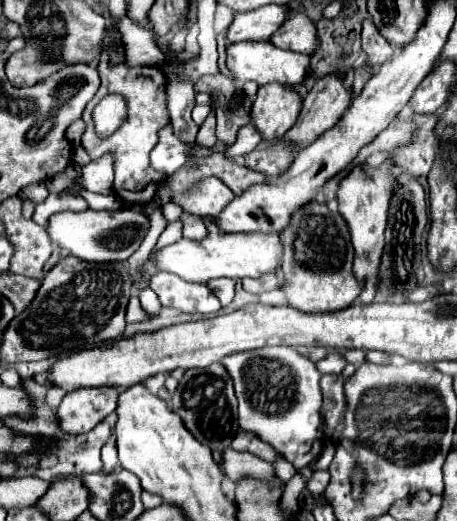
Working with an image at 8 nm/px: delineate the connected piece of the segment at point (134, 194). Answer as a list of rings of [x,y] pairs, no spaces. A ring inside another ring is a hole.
[[[111,31],[105,33],[103,39],[103,51],[99,55],[99,75],[101,75],[101,87],[97,95],[87,103],[83,111],[83,121],[85,121],[85,133],[81,137],[81,145],[87,149],[91,161],[99,161],[103,155],[113,157],[113,167],[115,167],[115,181],[113,181],[113,191],[119,201],[123,203],[133,203],[133,205],[143,205],[149,203],[161,187],[167,183],[167,175],[151,169],[149,163],[149,153],[157,145],[157,133],[163,129],[163,125],[169,125],[169,115],[167,115],[167,105],[165,105],[165,77],[157,67],[145,67],[145,65],[135,65],[129,67],[127,61],[121,61],[117,65],[111,63],[111,47],[113,47],[113,35]],[[109,93],[121,93],[127,103],[129,103],[129,117],[111,135],[109,139],[97,139],[93,135],[93,121],[91,121],[91,111],[93,107]]]

